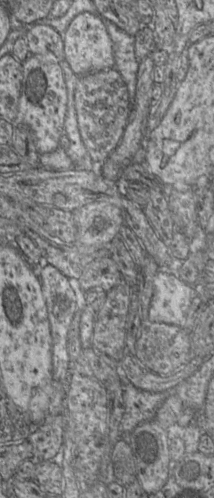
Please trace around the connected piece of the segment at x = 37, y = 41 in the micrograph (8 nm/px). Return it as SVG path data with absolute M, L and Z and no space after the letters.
M37 22L27 26L24 37L30 54L42 62L61 63L64 60L63 37L54 28Z

